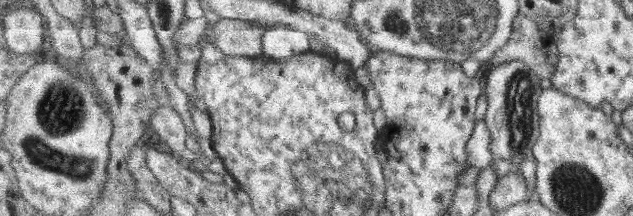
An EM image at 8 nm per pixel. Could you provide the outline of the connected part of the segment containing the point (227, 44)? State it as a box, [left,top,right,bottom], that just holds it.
[197,18,266,57]

